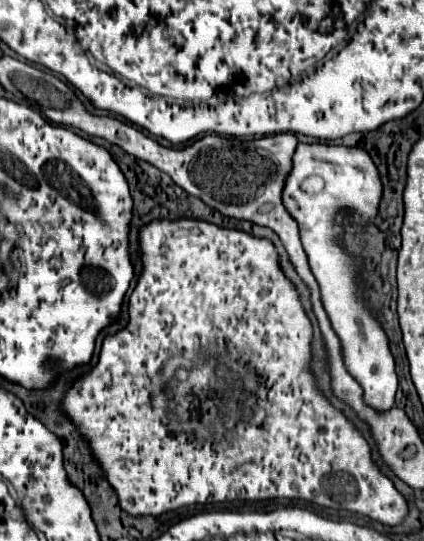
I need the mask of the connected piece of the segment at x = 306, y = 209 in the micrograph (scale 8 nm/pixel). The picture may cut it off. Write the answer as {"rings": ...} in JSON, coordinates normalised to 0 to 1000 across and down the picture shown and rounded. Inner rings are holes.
{"rings":[[[705,264],[691,283],[691,305],[677,323],[677,338],[667,346],[667,379],[672,390],[700,409],[705,438],[715,464],[724,471],[733,505],[752,523],[757,560],[781,593],[790,619],[804,630],[809,671],[823,693],[851,712],[856,741],[875,756],[908,763],[932,752],[932,723],[936,723],[936,689],[932,667],[917,649],[917,630],[889,590],[866,575],[866,567],[847,553],[847,482],[833,479],[804,453],[800,438],[809,434],[804,409],[795,401],[800,390],[833,394],[833,409],[856,412],[889,394],[899,372],[899,331],[894,316],[880,305],[866,279],[847,272],[790,272],[757,264]],[[724,327],[762,331],[762,349],[752,353],[715,353],[710,342]]]}

